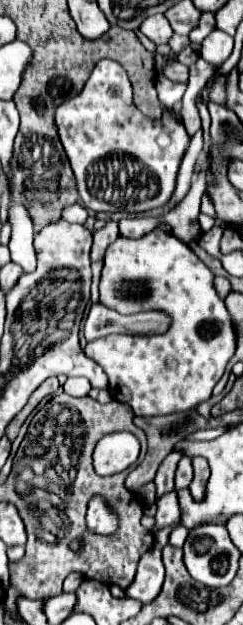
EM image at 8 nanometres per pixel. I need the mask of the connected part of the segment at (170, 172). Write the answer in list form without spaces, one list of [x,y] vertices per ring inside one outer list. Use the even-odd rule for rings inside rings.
[[[101,60],[91,72],[81,94],[57,108],[55,122],[85,208],[93,212],[121,212],[121,208],[125,212],[147,212],[161,208],[171,200],[181,158],[189,146],[187,130],[175,114],[163,116],[163,120],[151,120],[141,114],[131,100],[131,82],[117,62]]]

